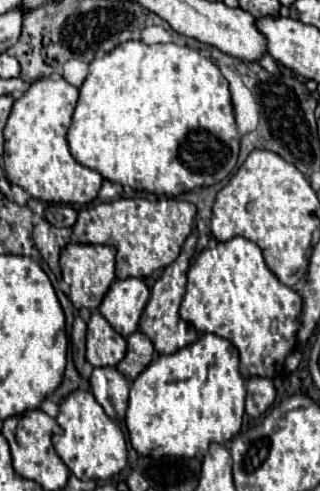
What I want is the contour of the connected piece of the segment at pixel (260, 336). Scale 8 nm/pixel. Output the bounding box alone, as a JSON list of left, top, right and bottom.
[179,236,301,378]

